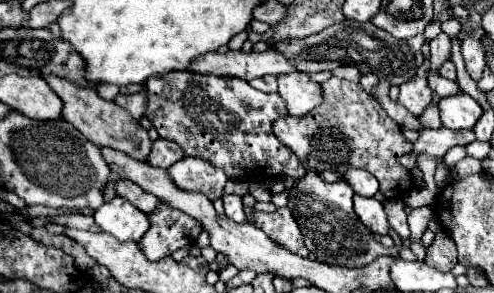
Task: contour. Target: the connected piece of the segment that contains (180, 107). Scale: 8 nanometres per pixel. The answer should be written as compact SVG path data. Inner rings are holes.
M169 71L165 75L155 75L147 79L147 117L157 129L159 137L175 141L185 155L201 157L215 167L221 167L229 179L259 179L275 181L283 177L303 177L305 167L293 155L289 147L285 147L271 131L271 123L277 117L287 115L285 101L277 93L261 93L251 89L243 79L223 79L219 75L195 75L193 71Z

